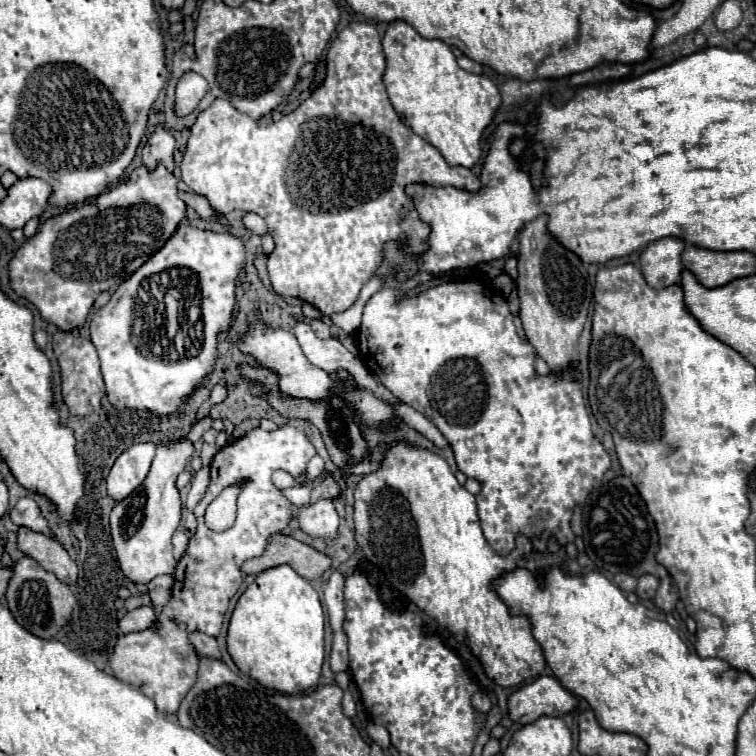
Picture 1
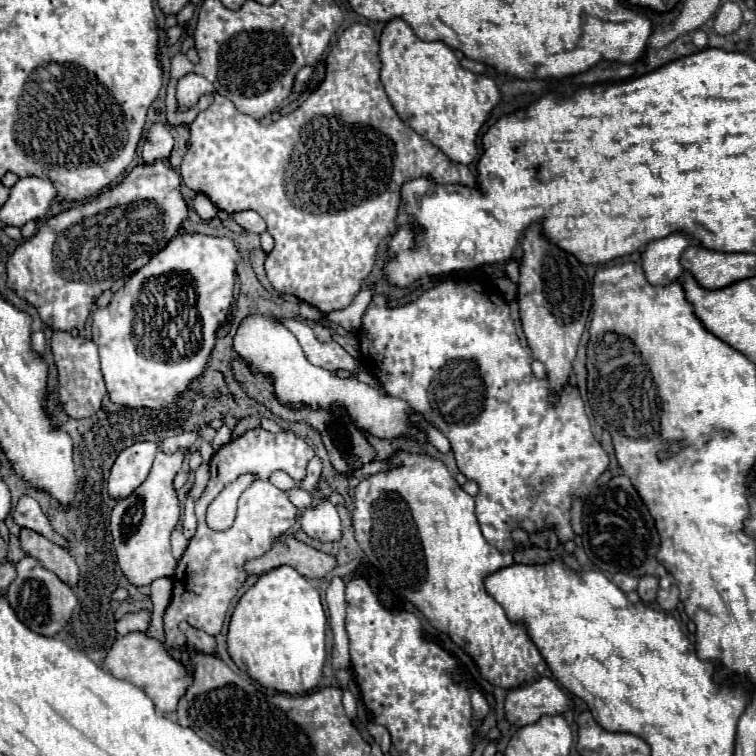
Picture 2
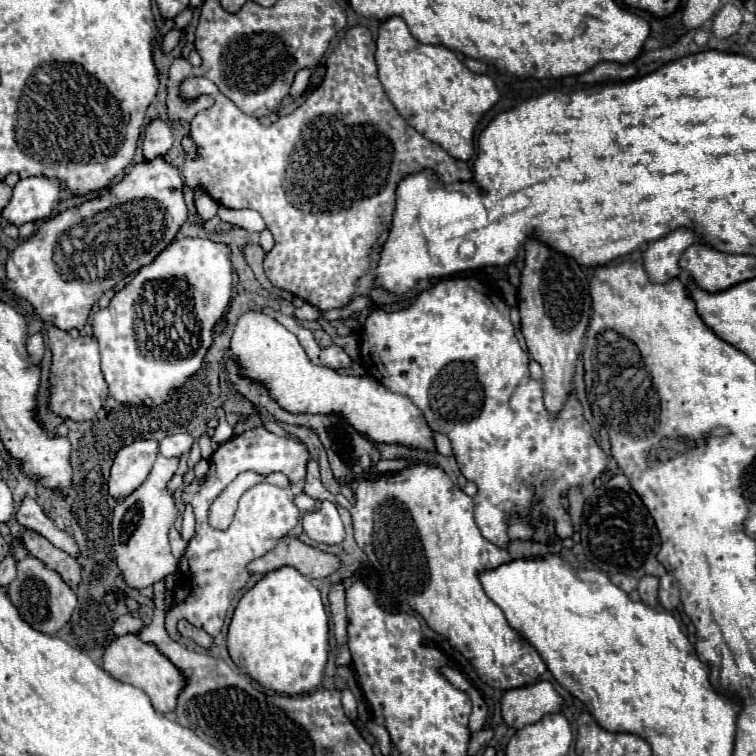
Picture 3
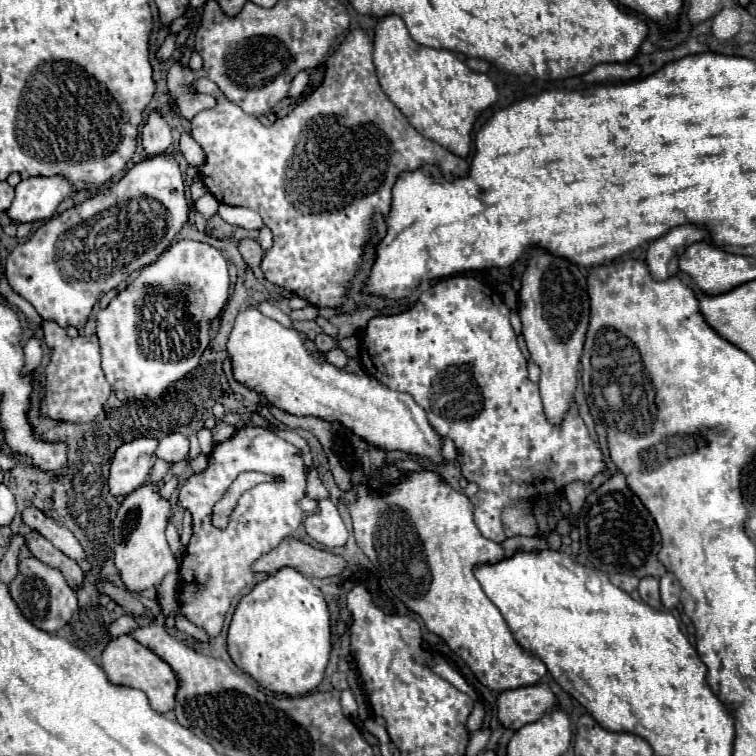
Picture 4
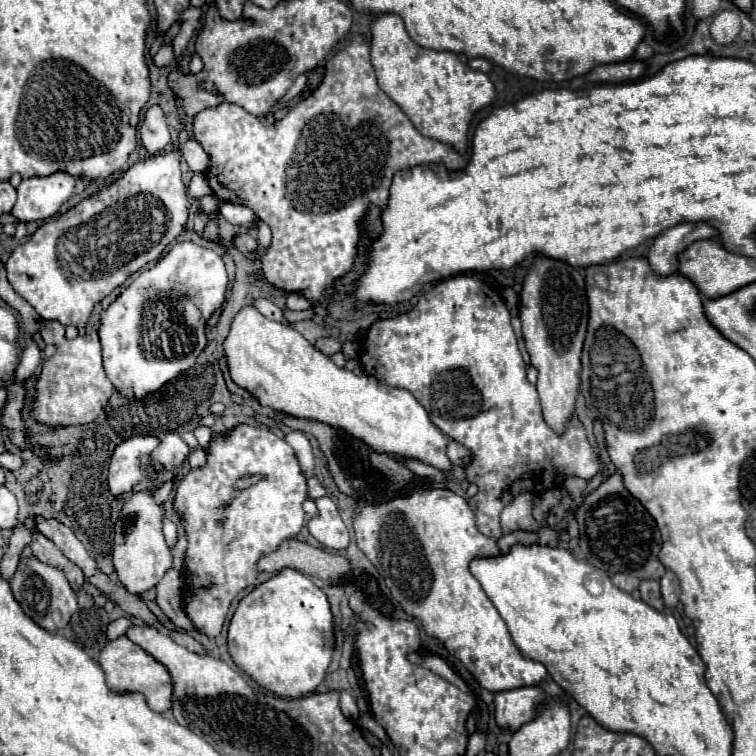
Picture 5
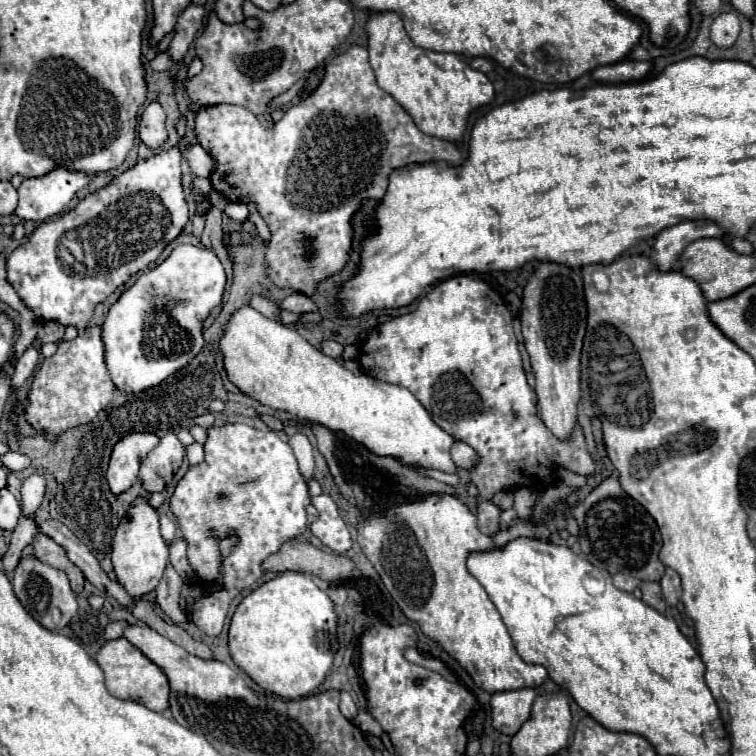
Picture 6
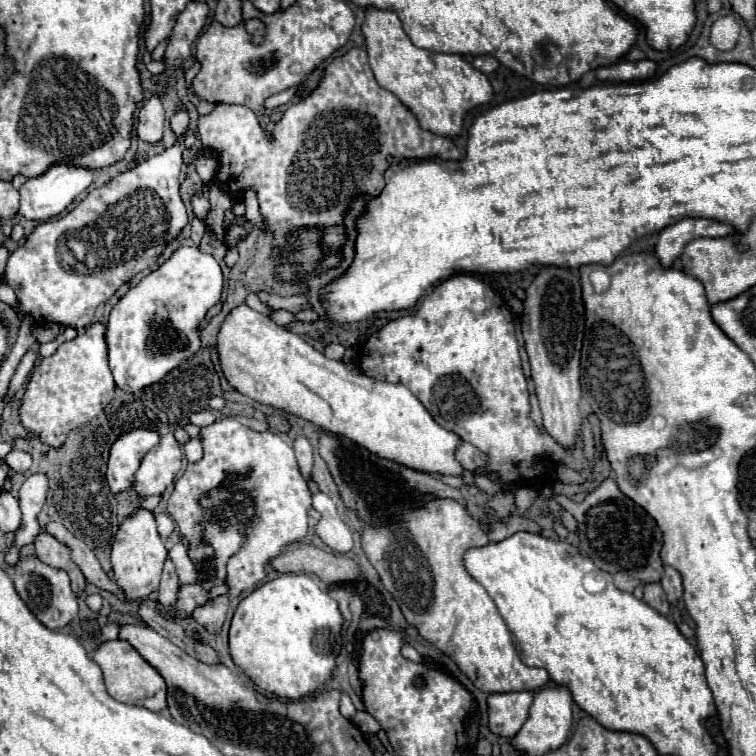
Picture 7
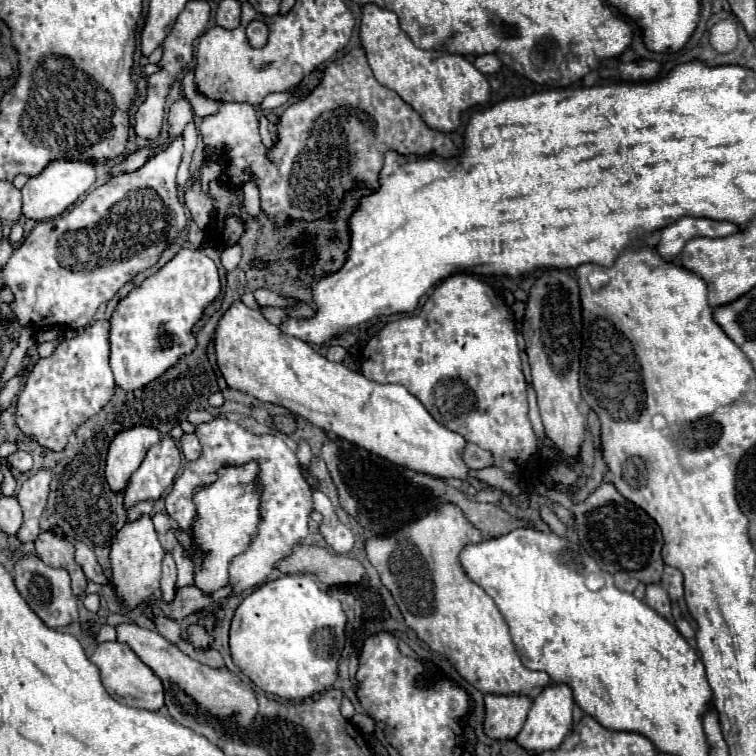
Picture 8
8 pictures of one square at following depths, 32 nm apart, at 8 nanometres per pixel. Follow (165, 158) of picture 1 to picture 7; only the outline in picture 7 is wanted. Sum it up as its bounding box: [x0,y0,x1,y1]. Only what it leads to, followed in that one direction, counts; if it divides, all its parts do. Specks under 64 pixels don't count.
[136,92,164,142]

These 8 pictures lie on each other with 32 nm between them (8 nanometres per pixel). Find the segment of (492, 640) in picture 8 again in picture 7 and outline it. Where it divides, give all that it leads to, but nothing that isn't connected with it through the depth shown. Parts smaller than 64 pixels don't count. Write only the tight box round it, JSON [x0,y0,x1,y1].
[362,500,550,694]

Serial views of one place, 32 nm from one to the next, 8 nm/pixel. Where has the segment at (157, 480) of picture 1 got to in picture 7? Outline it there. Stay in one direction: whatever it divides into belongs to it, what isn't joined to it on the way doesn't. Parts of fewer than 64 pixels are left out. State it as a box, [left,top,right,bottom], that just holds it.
[112,510,168,602]

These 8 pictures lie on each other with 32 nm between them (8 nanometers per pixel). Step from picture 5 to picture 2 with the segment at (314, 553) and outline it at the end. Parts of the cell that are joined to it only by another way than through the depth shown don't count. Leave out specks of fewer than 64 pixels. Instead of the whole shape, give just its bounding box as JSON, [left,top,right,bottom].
[244,534,336,578]

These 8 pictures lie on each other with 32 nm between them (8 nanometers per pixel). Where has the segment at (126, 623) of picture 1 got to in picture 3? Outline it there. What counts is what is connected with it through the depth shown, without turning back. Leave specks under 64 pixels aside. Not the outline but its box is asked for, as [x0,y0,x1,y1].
[112,614,142,636]

